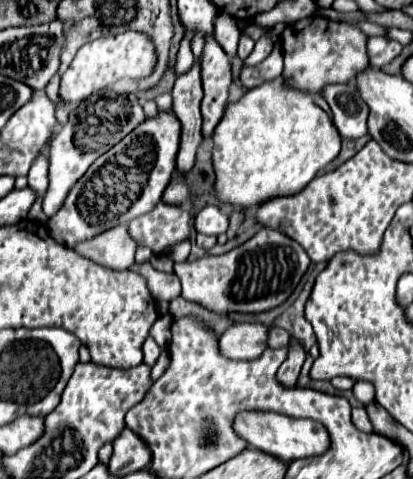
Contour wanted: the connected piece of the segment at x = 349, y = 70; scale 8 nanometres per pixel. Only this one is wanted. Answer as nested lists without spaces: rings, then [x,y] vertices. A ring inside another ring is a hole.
[[[310,17],[290,23],[282,35],[282,53],[284,53],[284,75],[300,91],[322,91],[330,83],[350,83],[358,73],[370,67],[366,55],[366,39],[356,25],[326,21],[326,17]]]

